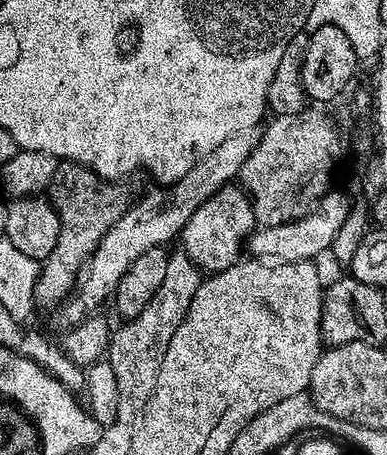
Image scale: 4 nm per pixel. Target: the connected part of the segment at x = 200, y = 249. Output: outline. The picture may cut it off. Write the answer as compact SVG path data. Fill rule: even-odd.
M231 183L200 203L200 207L196 207L192 219L188 219L180 234L180 249L190 256L192 263L196 263L203 274L213 275L238 264L243 256L244 246L249 242L250 234L255 228L250 196L241 184Z

